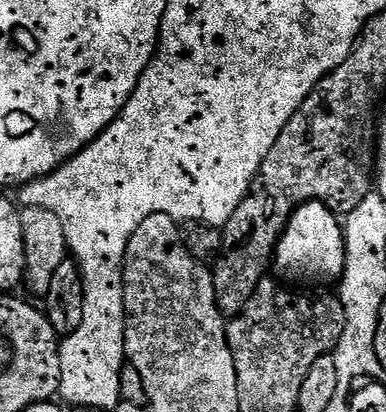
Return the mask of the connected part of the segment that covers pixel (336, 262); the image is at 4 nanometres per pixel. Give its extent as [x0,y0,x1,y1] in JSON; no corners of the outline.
[272,200,346,286]

